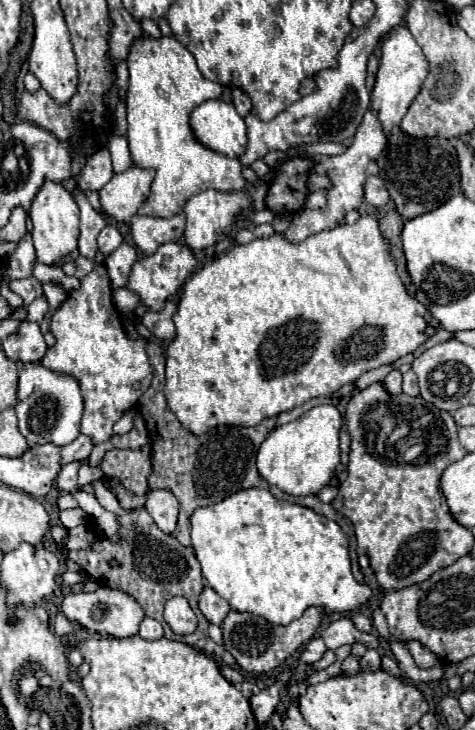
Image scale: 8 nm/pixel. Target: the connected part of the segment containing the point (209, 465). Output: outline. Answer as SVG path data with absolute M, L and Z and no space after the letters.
M148 348L150 366L154 370L154 380L150 388L142 394L136 408L140 416L144 416L148 434L150 434L150 446L152 446L152 472L148 474L148 490L142 496L136 496L134 492L128 492L120 480L112 480L108 476L102 478L104 486L118 498L122 508L140 508L144 506L146 498L154 490L170 490L178 502L180 502L180 514L178 514L178 528L174 532L174 538L190 546L190 516L196 508L208 506L214 502L220 502L222 498L244 490L252 486L260 486L260 476L256 470L256 452L260 444L266 440L266 436L276 428L276 418L266 418L258 426L218 426L206 434L192 434L186 430L180 420L174 416L174 412L166 404L164 396L164 356L158 348Z

